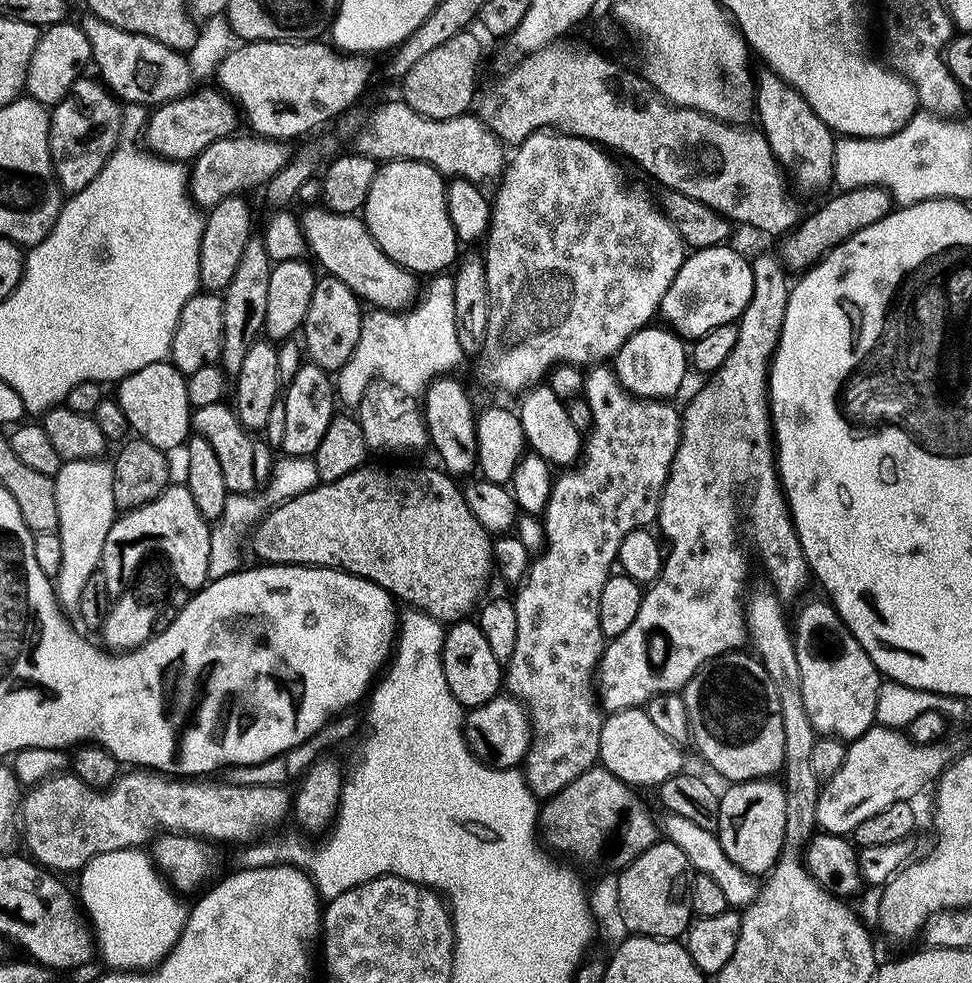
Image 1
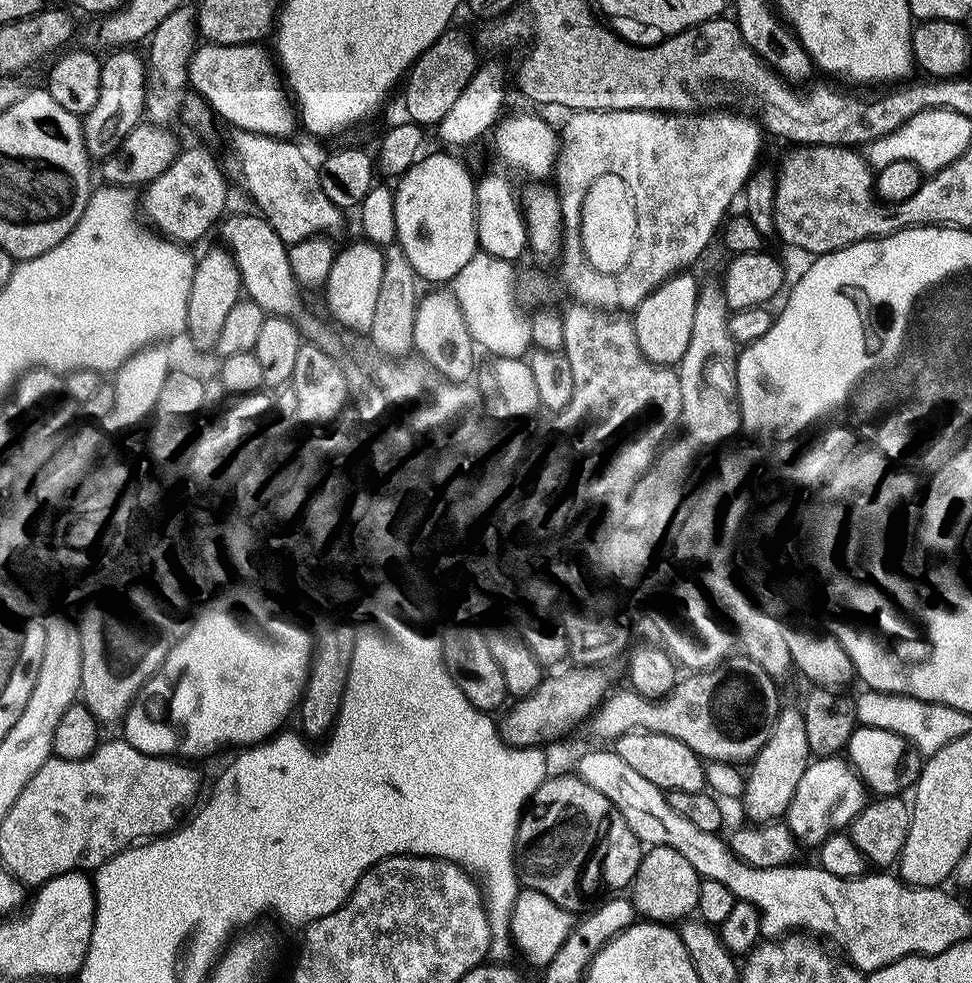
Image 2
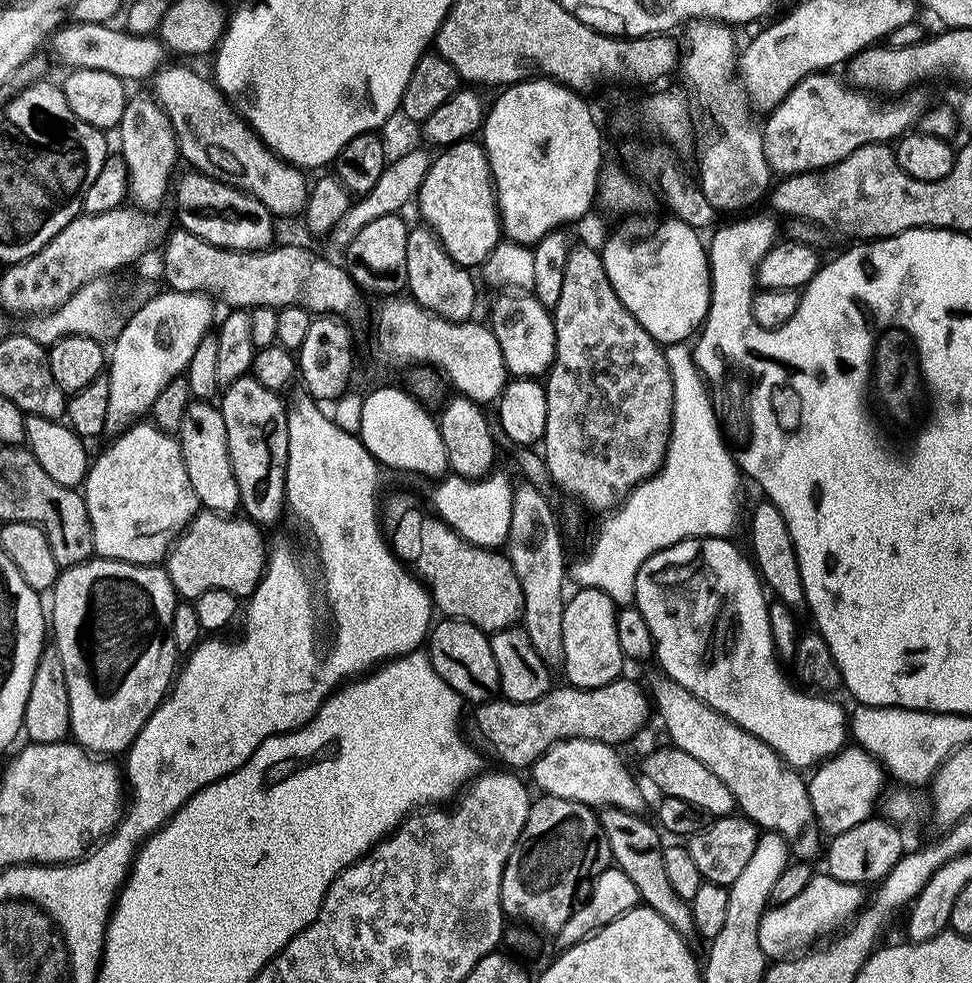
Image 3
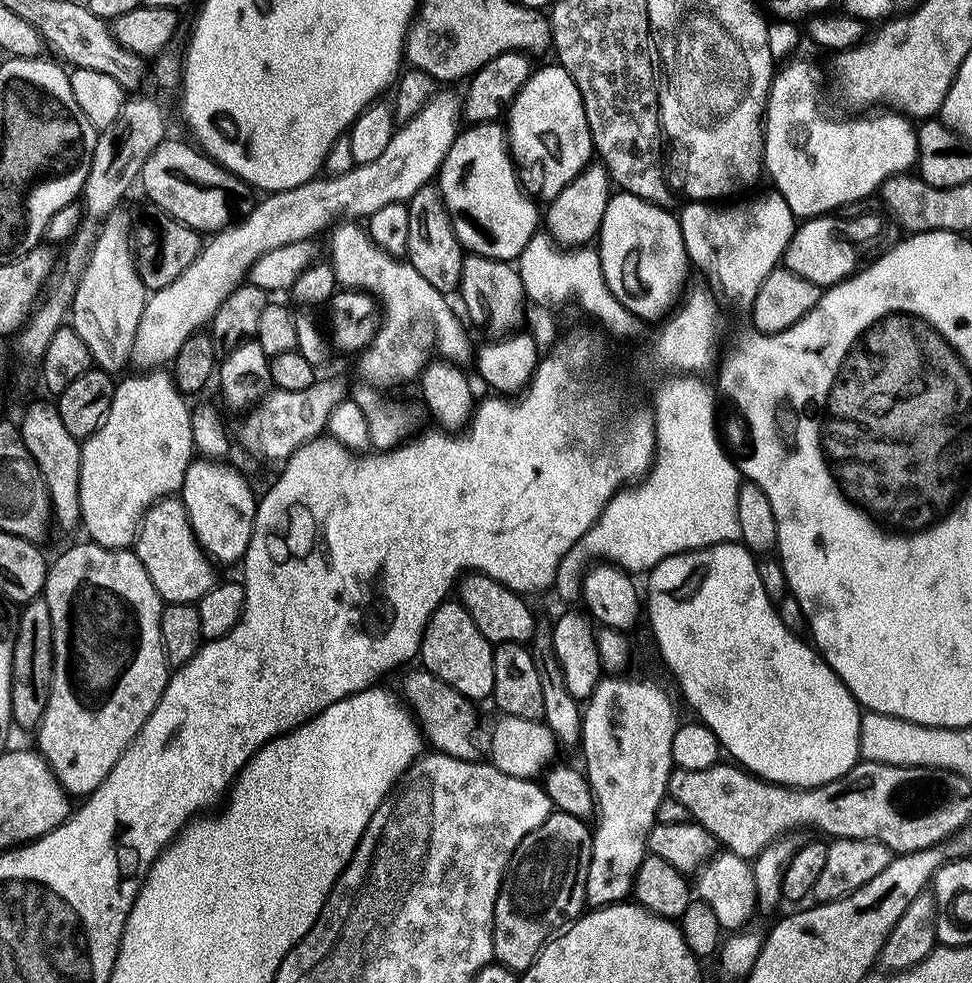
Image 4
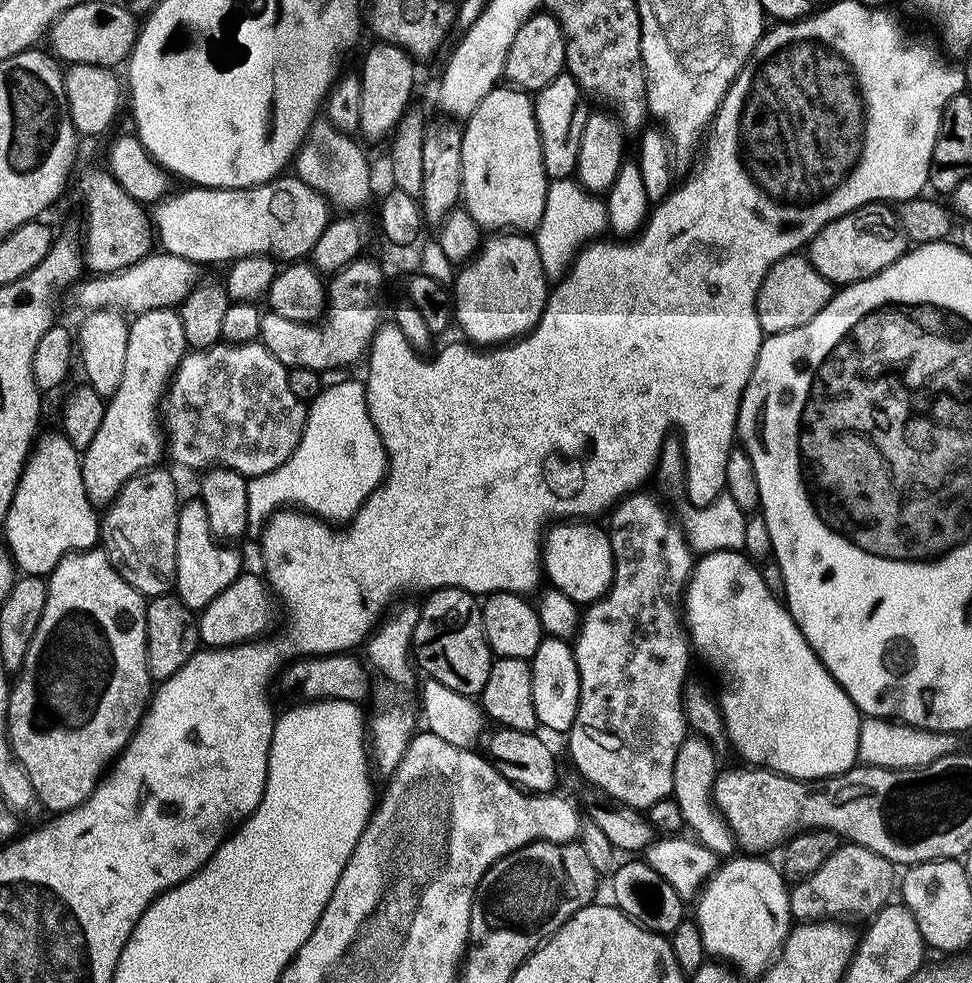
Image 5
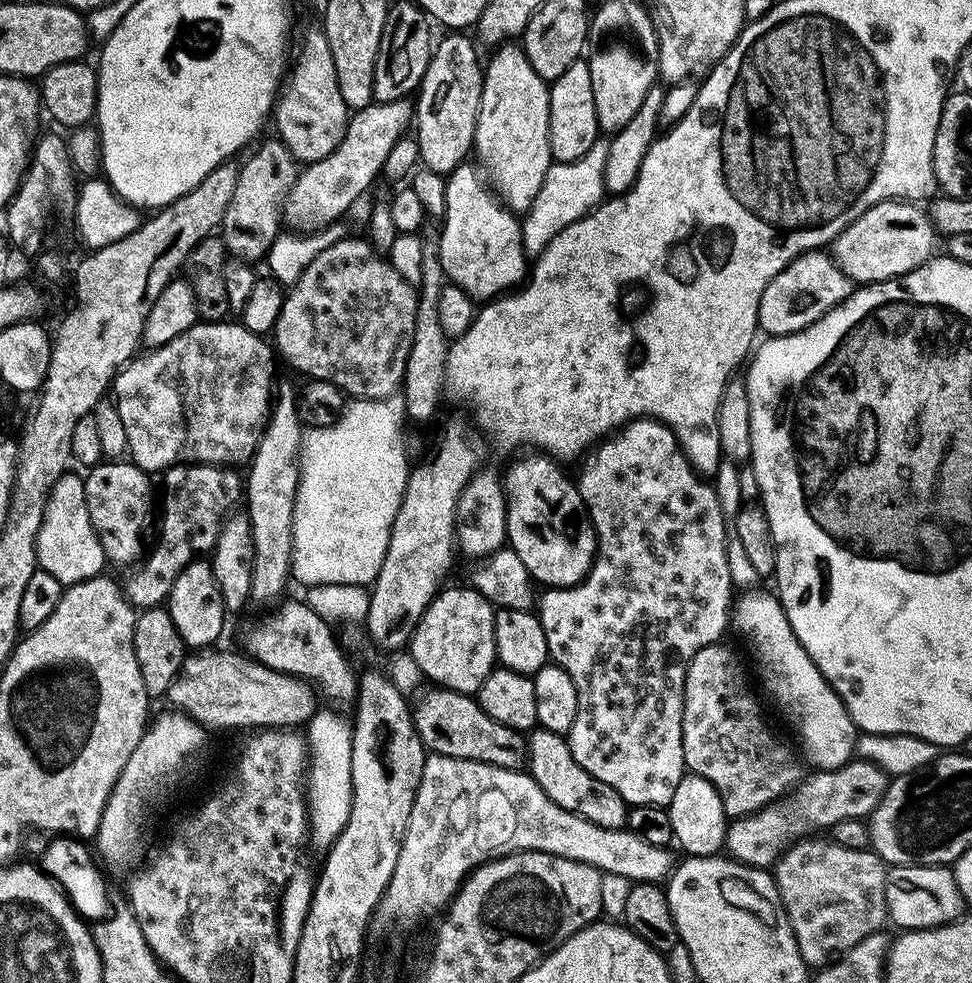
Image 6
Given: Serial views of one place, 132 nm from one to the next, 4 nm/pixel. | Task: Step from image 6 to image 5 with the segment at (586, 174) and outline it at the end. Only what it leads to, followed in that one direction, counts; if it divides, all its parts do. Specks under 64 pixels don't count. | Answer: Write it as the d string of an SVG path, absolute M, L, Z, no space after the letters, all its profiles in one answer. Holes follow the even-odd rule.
M575 178L553 179L546 190L546 206L540 224L534 229L544 273L550 278L563 276L572 267L577 252L584 245L601 239L608 231L608 206L599 195L589 192Z

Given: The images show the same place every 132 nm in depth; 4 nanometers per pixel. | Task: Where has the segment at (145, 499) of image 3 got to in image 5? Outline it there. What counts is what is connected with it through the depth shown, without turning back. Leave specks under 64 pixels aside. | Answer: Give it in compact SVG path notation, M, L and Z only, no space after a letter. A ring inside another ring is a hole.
M175 307L137 312L131 317L128 330L122 380L107 401L102 426L98 426L94 442L82 452L82 482L96 506L111 504L129 478L161 463L160 455L165 455L166 444L162 439L162 416L156 413L156 403L159 400L161 403L162 393L171 385L176 367L189 351L186 330Z

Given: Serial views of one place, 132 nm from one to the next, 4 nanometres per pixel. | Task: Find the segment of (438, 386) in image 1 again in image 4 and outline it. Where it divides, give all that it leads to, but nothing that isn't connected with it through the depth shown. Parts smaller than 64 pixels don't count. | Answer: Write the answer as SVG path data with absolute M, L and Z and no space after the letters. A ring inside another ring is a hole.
M435 183L422 186L422 190L418 190L418 194L410 197L406 203L410 214L406 238L408 263L414 266L414 270L418 270L418 274L422 274L422 278L426 278L426 282L430 282L430 286L434 286L434 290L445 294L455 293L460 286L462 262L466 253L454 234L452 215L444 205L439 187Z

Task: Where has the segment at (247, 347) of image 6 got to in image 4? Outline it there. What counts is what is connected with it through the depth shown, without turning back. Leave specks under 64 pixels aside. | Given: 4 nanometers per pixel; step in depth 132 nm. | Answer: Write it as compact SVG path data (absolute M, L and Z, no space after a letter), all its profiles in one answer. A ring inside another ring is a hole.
M317 378L310 386L306 386L306 390L297 392L281 388L265 391L244 428L245 444L251 445L254 451L261 452L268 460L287 460L294 454L294 450L316 439L327 429L328 418L334 406L340 404L345 392L346 386L344 390L342 381L324 378Z

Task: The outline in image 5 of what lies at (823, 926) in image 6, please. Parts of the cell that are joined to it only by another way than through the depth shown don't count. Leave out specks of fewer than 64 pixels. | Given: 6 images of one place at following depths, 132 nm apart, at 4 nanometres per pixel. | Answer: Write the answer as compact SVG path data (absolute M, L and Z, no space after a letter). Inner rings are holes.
M842 846L814 874L810 874L805 880L795 881L791 885L788 901L792 911L793 921L807 922L810 920L840 920L841 918L852 918L848 916L865 916L871 918L893 899L894 889L898 884L898 872L892 861L882 858L882 854L874 854L869 848L857 848L855 846Z

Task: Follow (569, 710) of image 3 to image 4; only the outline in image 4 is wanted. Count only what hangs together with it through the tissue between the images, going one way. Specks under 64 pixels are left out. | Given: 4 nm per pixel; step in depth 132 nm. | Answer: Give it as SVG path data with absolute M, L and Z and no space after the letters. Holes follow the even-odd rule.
M412 666L400 680L399 695L410 709L427 743L437 752L445 752L459 760L473 759L472 731L476 728L477 705L467 700L454 686L446 686L442 678L430 674L423 666ZM416 667L416 668L412 668ZM412 668L412 669L411 669Z

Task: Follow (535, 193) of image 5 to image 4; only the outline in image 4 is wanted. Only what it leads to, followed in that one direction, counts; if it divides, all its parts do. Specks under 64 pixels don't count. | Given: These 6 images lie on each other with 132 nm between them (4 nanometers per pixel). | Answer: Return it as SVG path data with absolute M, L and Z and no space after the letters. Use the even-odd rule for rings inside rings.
M491 122L465 129L450 146L438 173L438 187L452 215L454 234L465 253L515 261L541 227L541 209L536 209L537 201L526 191L512 163L505 125Z

